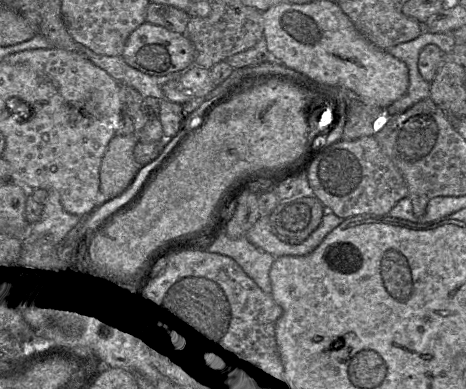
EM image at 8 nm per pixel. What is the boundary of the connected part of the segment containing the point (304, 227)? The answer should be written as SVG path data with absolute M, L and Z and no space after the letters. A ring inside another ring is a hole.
M291 197L279 201L269 215L271 230L281 241L298 245L320 225L324 206L315 197Z

